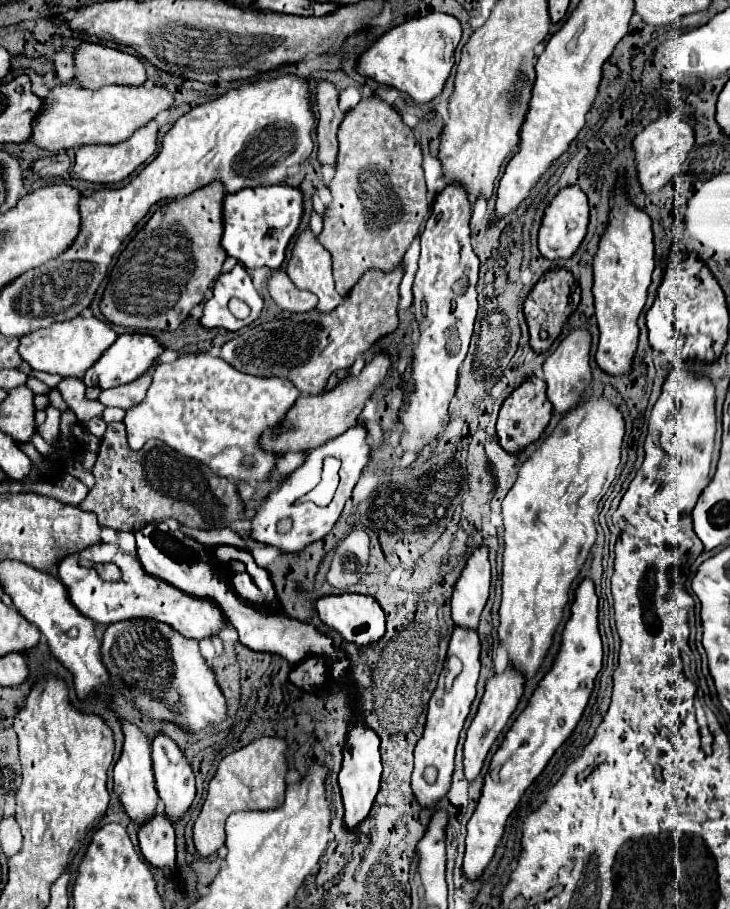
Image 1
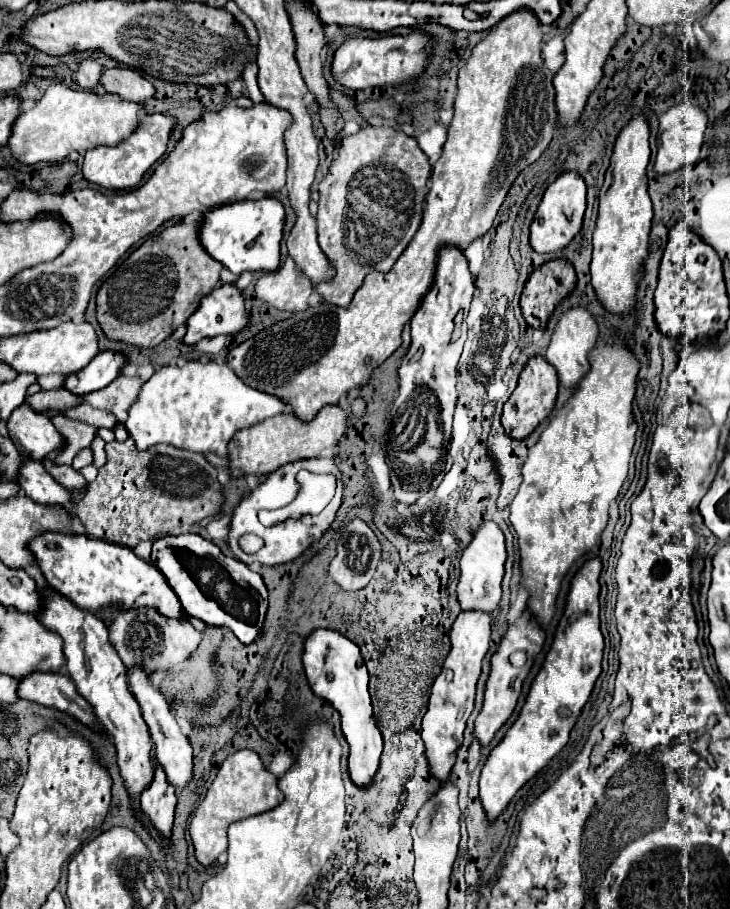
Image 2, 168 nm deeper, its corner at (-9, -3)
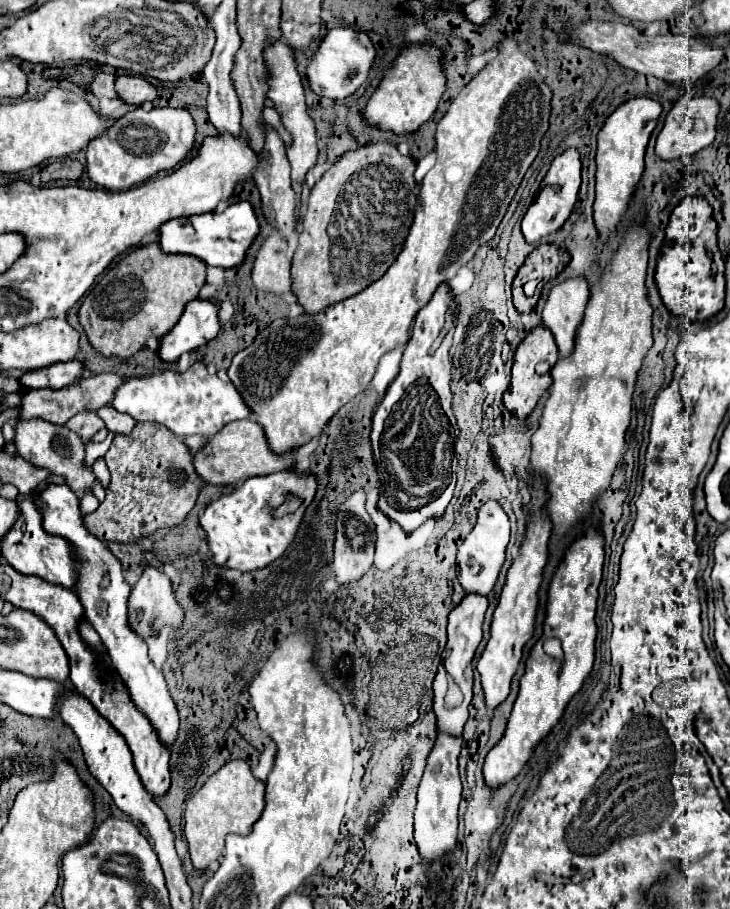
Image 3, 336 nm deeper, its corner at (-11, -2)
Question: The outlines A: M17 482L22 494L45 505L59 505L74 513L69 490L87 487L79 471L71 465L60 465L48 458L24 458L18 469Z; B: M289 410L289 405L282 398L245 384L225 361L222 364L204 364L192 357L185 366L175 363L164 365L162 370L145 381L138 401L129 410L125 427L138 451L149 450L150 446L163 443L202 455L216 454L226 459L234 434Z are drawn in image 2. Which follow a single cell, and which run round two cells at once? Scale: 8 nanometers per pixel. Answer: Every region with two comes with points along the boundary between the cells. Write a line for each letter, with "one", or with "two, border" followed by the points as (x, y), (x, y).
A: two, border (41, 460), (43, 467), (68, 491)
B: one

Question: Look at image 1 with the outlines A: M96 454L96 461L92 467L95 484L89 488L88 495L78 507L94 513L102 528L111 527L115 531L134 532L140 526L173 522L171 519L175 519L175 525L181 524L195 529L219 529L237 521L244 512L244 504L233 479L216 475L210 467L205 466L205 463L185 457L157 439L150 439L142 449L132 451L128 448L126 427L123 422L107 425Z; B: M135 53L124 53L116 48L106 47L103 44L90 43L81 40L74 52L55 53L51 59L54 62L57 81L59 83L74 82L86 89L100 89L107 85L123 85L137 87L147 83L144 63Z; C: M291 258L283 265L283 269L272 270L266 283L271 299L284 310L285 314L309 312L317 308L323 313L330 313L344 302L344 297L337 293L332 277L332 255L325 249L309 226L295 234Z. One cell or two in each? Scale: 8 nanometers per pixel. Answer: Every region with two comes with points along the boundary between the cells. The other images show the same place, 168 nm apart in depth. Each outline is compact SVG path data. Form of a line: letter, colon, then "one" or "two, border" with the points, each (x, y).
A: one
B: two, border (73, 53), (75, 65), (73, 80)
C: two, border (285, 270), (290, 280), (298, 288), (306, 289), (316, 297), (316, 307)

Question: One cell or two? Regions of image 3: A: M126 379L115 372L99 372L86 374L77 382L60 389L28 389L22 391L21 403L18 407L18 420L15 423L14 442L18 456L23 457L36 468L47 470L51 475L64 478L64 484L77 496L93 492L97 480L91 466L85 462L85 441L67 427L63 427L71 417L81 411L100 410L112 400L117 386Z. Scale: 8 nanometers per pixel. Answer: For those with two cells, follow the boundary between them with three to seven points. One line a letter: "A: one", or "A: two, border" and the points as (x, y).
A: two, border (17, 422), (19, 420), (43, 419), (62, 426)

